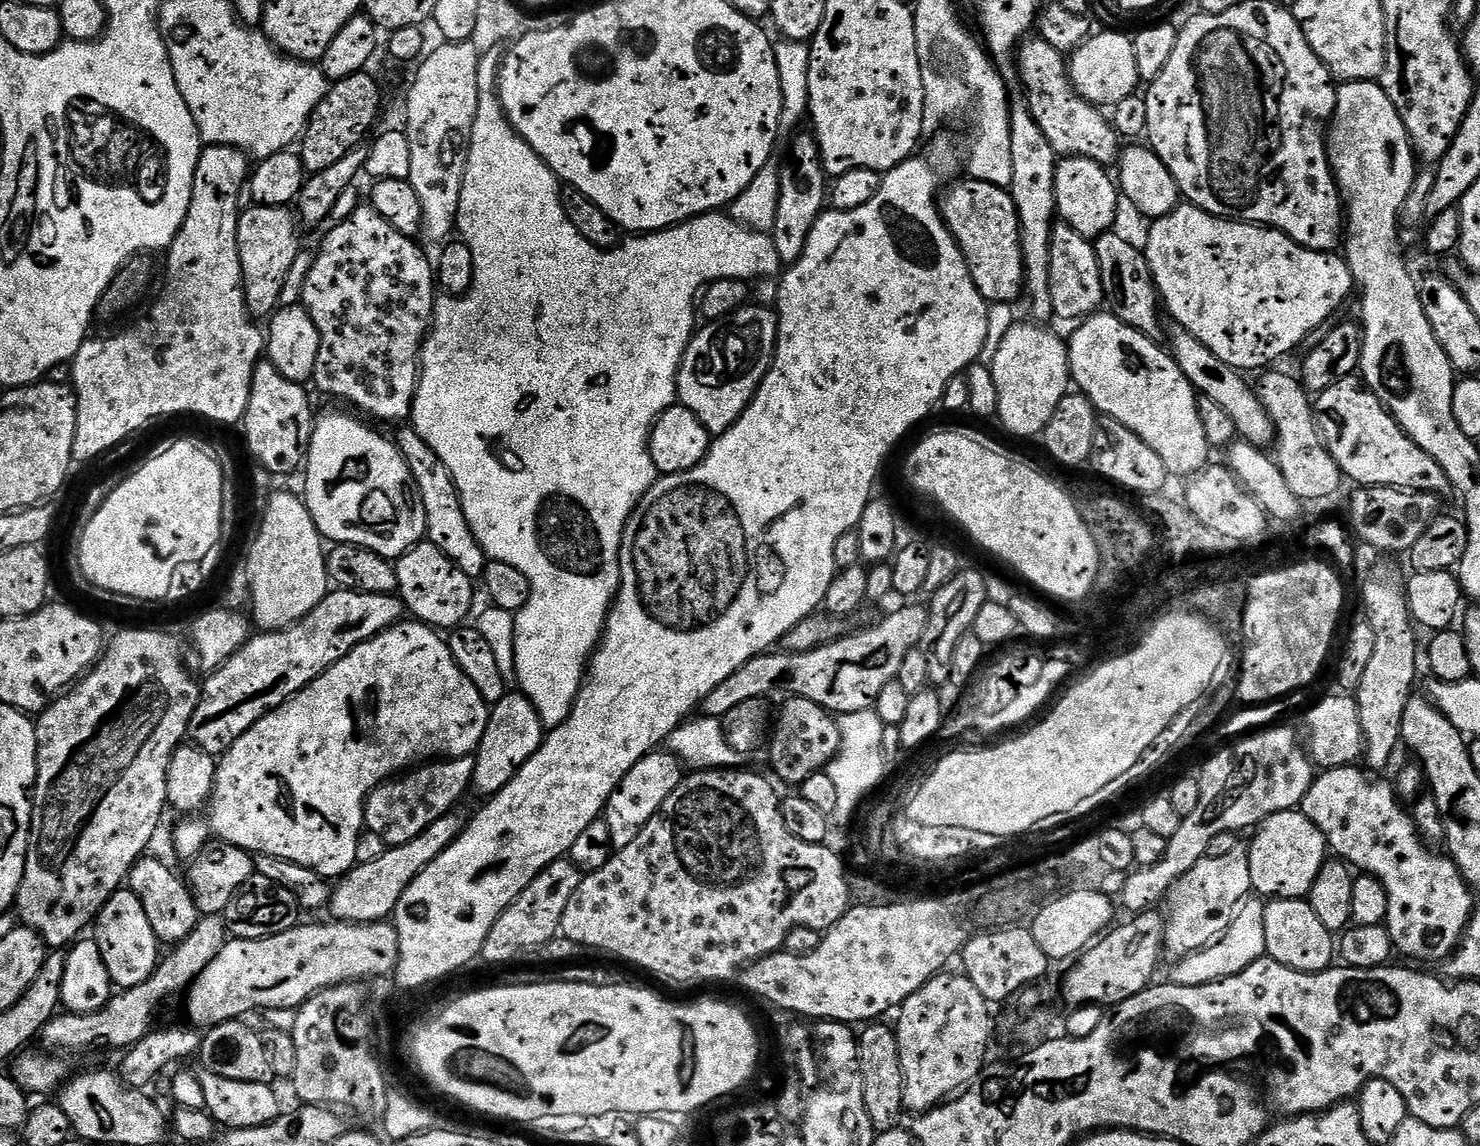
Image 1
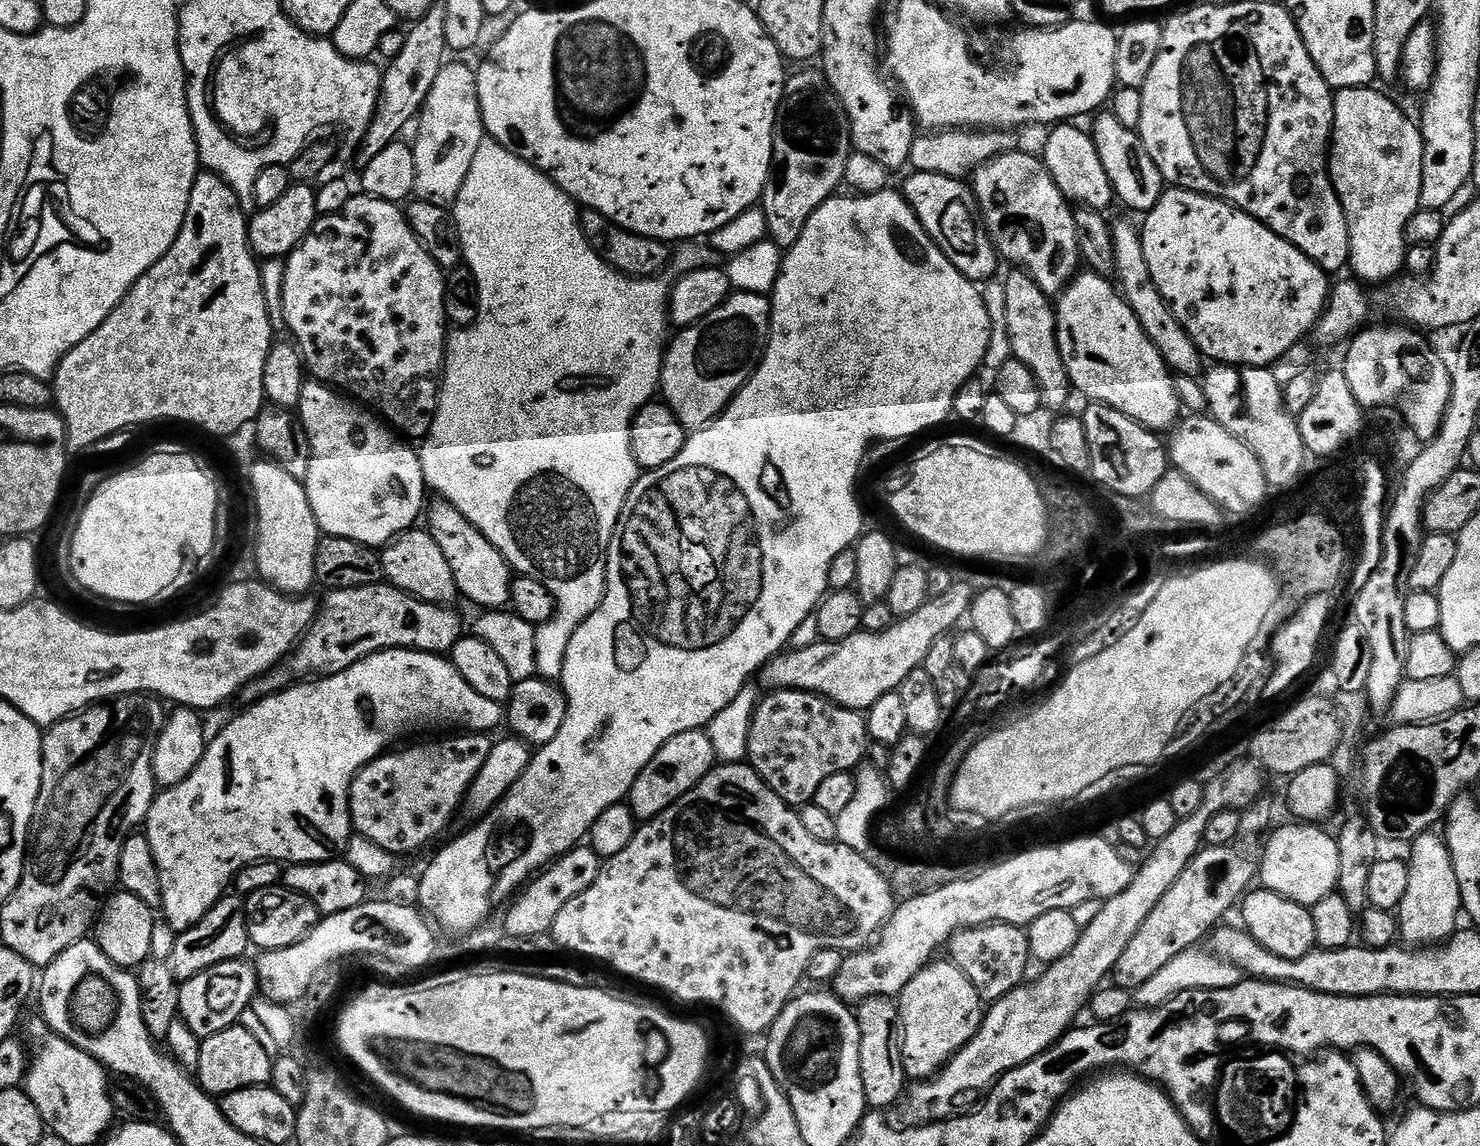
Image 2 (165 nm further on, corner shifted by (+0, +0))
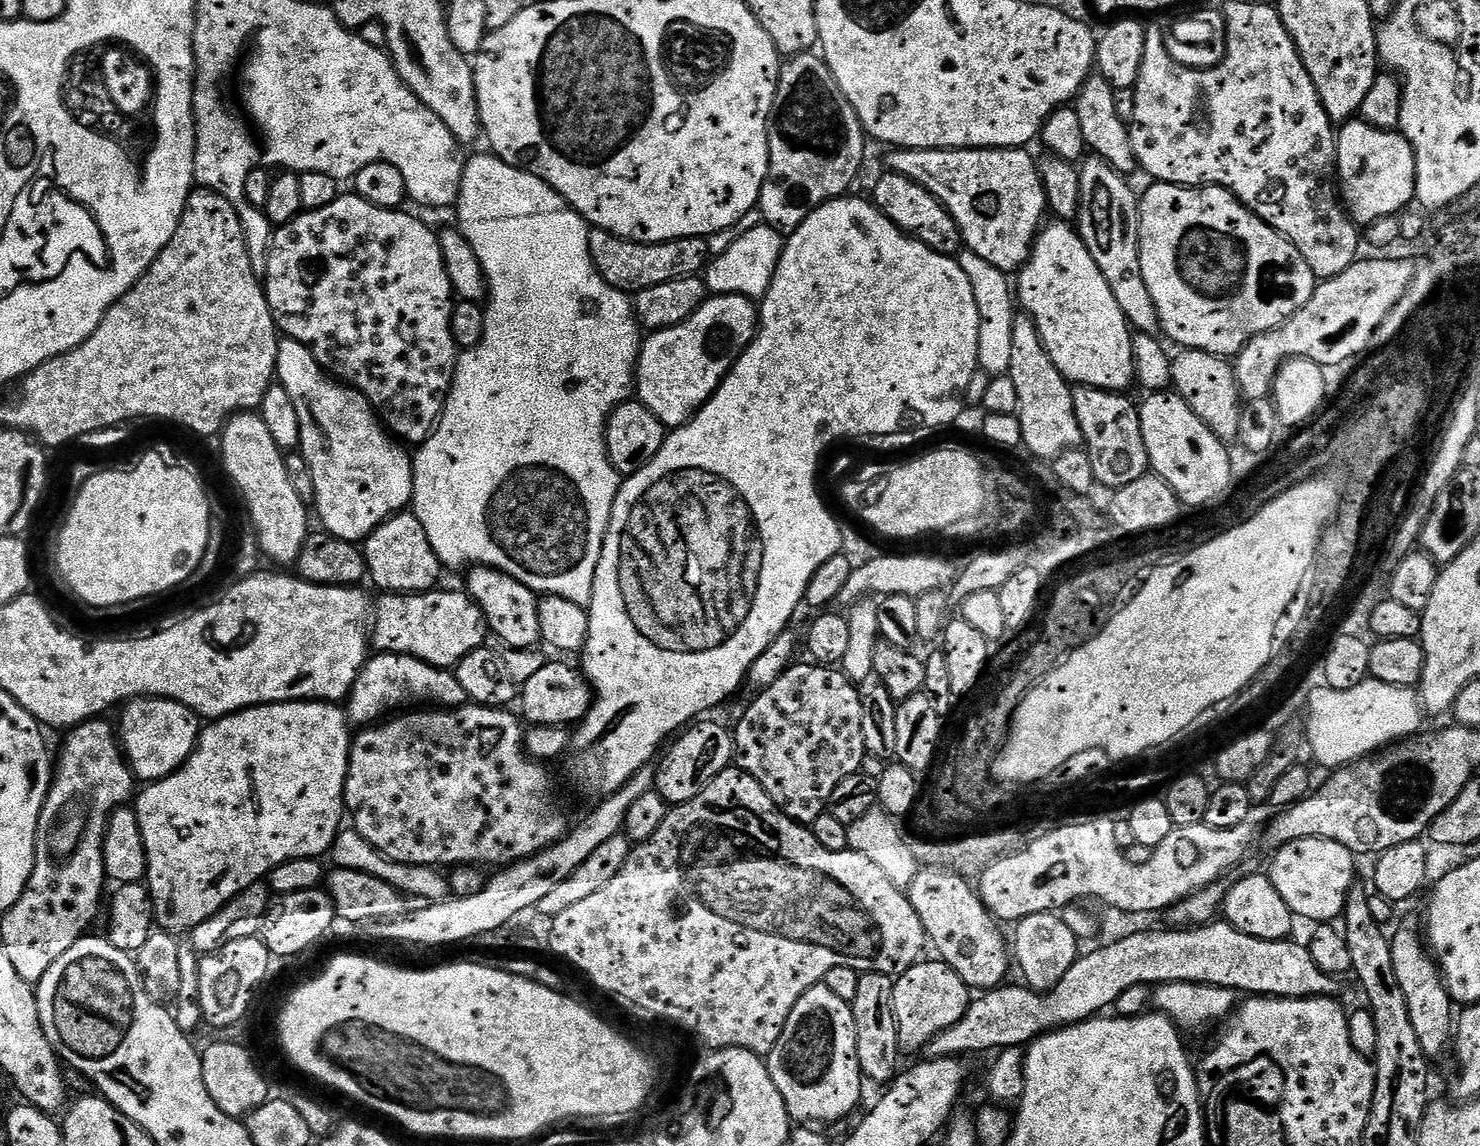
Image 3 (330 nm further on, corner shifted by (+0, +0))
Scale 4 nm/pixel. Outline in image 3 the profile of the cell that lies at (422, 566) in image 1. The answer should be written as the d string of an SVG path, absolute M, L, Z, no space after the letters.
M405 510L380 524L363 541L362 551L367 575L388 594L419 594L437 587L442 565L422 530L422 522L411 511Z

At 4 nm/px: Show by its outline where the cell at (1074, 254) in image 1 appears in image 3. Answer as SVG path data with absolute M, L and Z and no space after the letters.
M902 148L889 151L889 153L887 167L891 171L918 182L931 196L938 198L938 202L942 202L942 206L954 218L954 222L960 231L963 247L967 251L978 254L978 258L986 258L986 262L990 262L990 266L998 266L998 270L1009 274L1019 273L1032 254L1032 245L1036 243L1036 237L1040 234L1041 227L1046 220L1046 213L1048 212L1046 190L1042 186L1042 178L1040 177L1040 166L1034 159L1034 156L1032 160L1028 150L1024 148Z

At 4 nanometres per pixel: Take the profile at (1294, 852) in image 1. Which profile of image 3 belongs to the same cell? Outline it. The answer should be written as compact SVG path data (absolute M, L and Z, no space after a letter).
M1302 838L1275 849L1270 879L1282 894L1293 917L1315 922L1332 922L1344 915L1344 903L1356 876L1357 857L1346 846L1326 838Z

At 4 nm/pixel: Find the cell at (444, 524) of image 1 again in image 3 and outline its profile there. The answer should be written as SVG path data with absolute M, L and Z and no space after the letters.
M476 566L467 573L467 595L480 608L486 628L501 640L505 649L535 649L541 643L538 626L537 593L531 592L522 582L510 578L497 568Z

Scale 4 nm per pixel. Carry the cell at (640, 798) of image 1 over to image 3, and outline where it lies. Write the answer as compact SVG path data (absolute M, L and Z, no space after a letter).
M704 722L693 723L687 731L677 735L671 741L671 744L673 743L672 749L670 749L670 744L667 751L659 757L659 760L661 759L660 765L655 765L654 791L670 806L685 804L686 802L690 802L690 798L702 794L704 787L733 763L733 733L729 729L727 732L720 724L700 723Z

